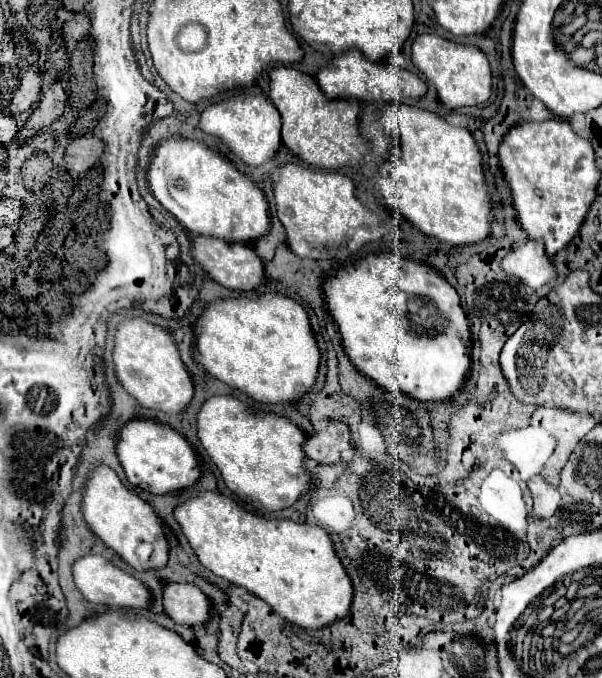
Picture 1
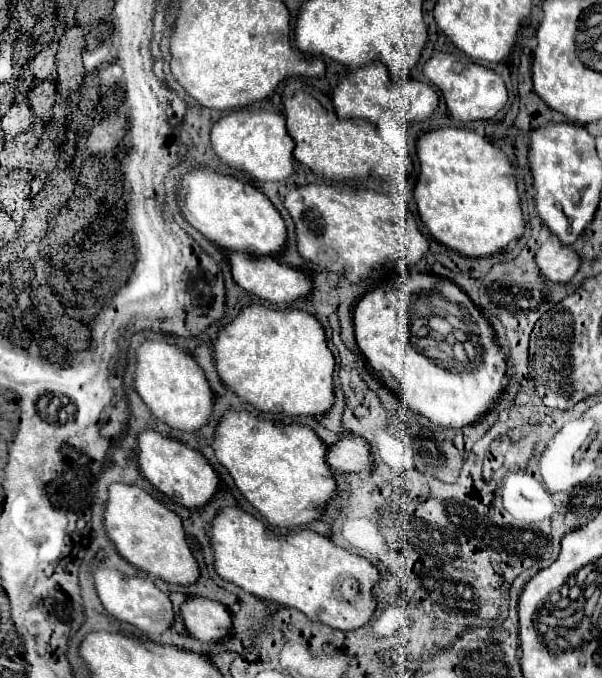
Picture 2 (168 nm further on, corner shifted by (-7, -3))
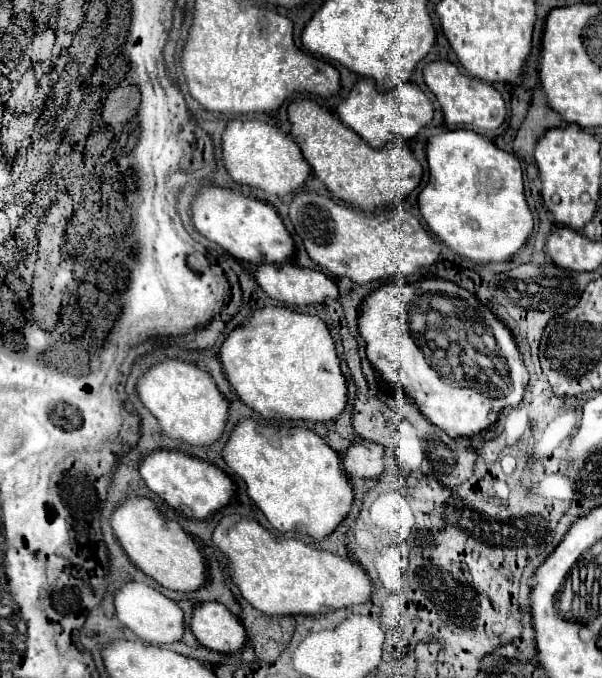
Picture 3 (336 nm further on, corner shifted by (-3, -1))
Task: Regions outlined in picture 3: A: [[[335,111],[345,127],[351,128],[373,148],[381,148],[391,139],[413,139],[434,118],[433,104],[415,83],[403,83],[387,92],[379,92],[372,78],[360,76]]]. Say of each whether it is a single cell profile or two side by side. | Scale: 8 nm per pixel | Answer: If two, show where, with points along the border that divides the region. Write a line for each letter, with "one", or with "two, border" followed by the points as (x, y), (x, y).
A: one

